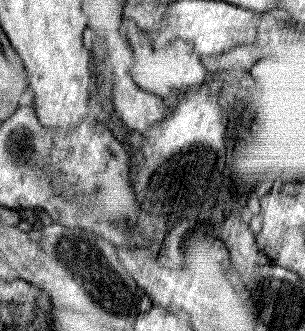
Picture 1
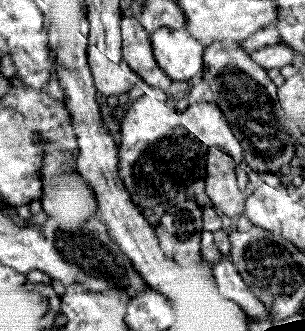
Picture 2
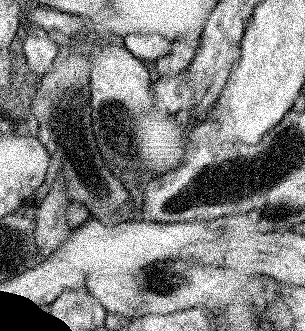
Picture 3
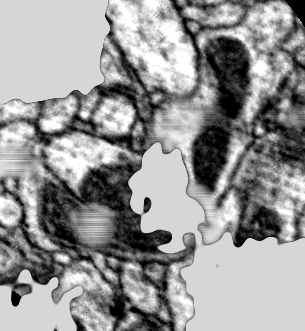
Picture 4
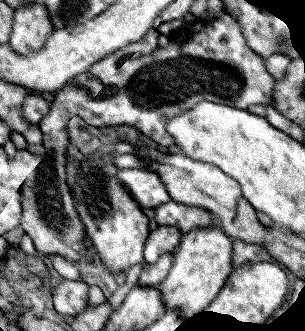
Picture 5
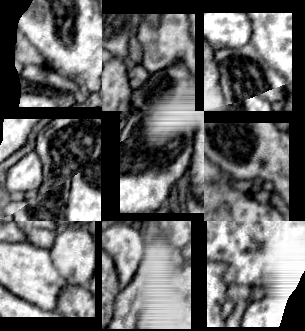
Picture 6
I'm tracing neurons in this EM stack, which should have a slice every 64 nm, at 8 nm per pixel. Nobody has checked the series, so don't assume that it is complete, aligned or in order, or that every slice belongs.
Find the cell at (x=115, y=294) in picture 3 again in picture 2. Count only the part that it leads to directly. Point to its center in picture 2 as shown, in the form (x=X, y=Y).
(x=149, y=313)

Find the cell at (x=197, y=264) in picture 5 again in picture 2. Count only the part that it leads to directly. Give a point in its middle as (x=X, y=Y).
(x=208, y=18)

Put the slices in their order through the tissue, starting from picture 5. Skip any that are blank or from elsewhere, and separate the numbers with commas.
5, 3, 4, 1, 6, 2

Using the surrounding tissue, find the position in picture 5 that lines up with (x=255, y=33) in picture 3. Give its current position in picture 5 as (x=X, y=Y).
(x=260, y=197)

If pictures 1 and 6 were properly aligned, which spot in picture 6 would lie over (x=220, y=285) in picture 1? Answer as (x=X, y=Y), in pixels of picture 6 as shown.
(x=147, y=43)

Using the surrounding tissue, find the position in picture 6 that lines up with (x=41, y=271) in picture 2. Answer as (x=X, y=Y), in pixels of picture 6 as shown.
(x=277, y=131)

